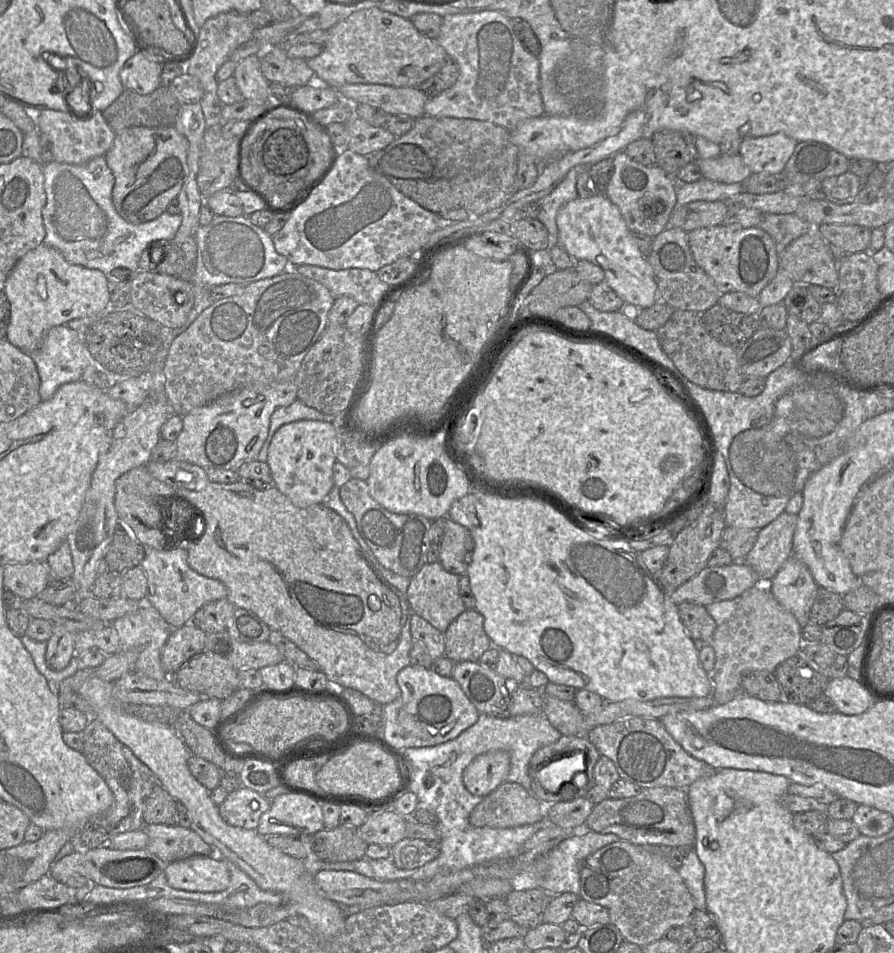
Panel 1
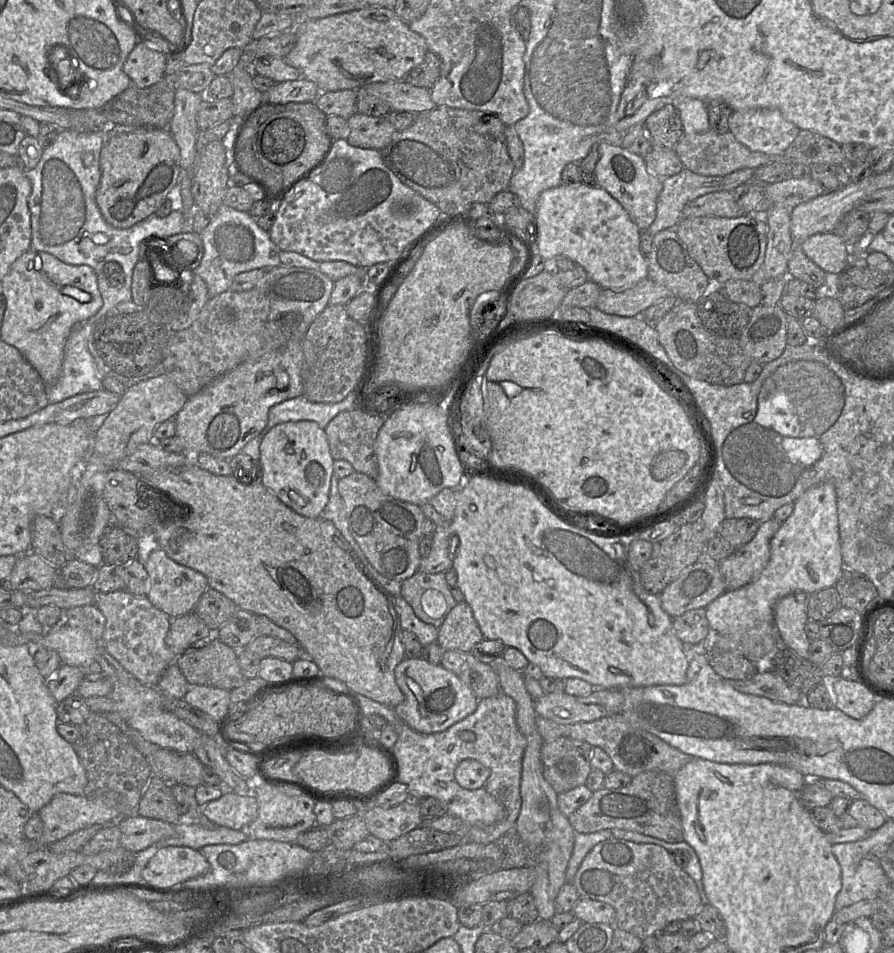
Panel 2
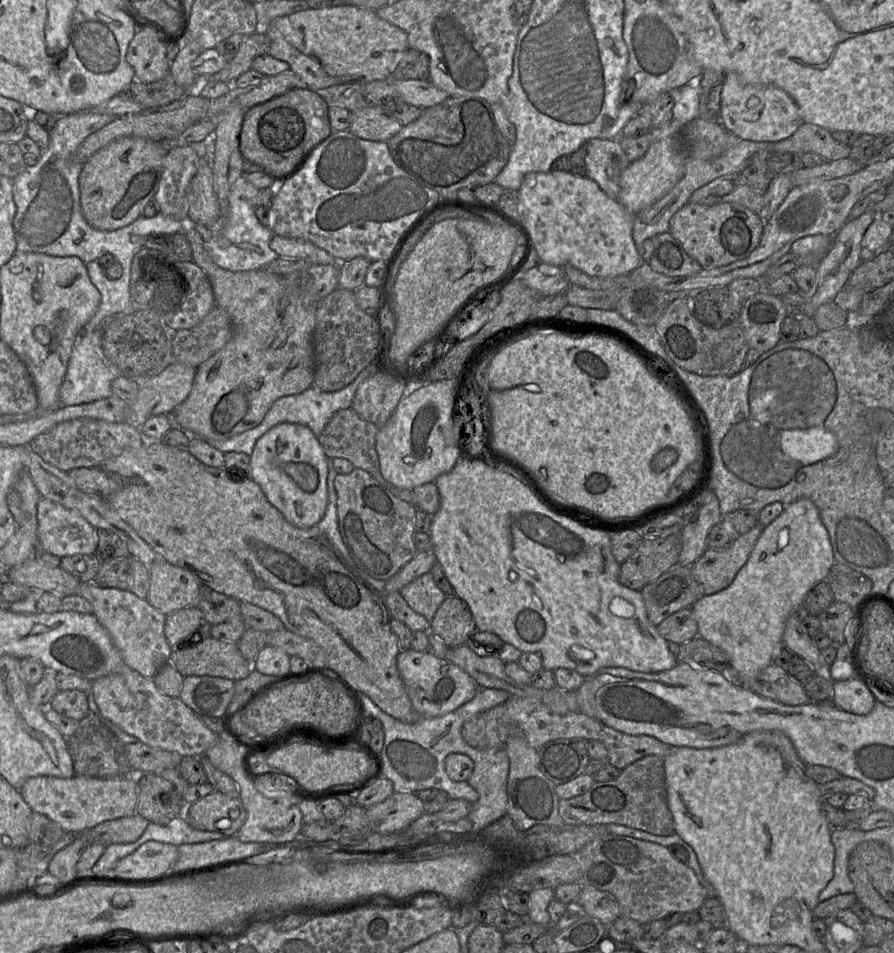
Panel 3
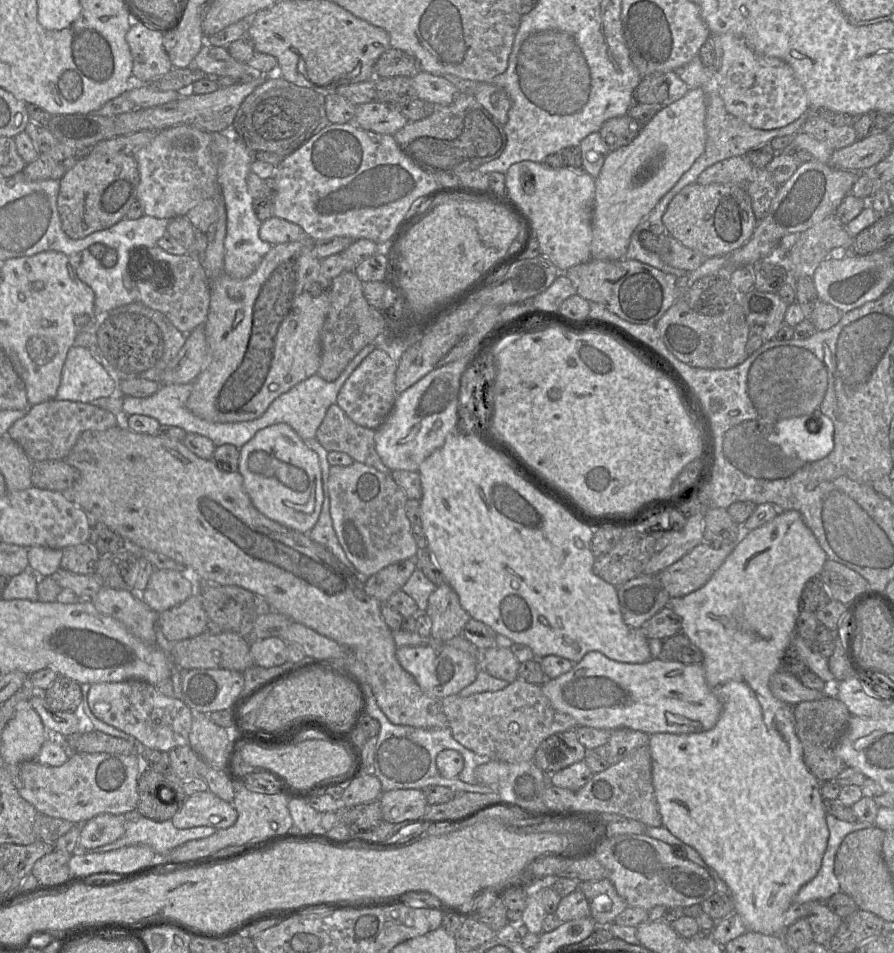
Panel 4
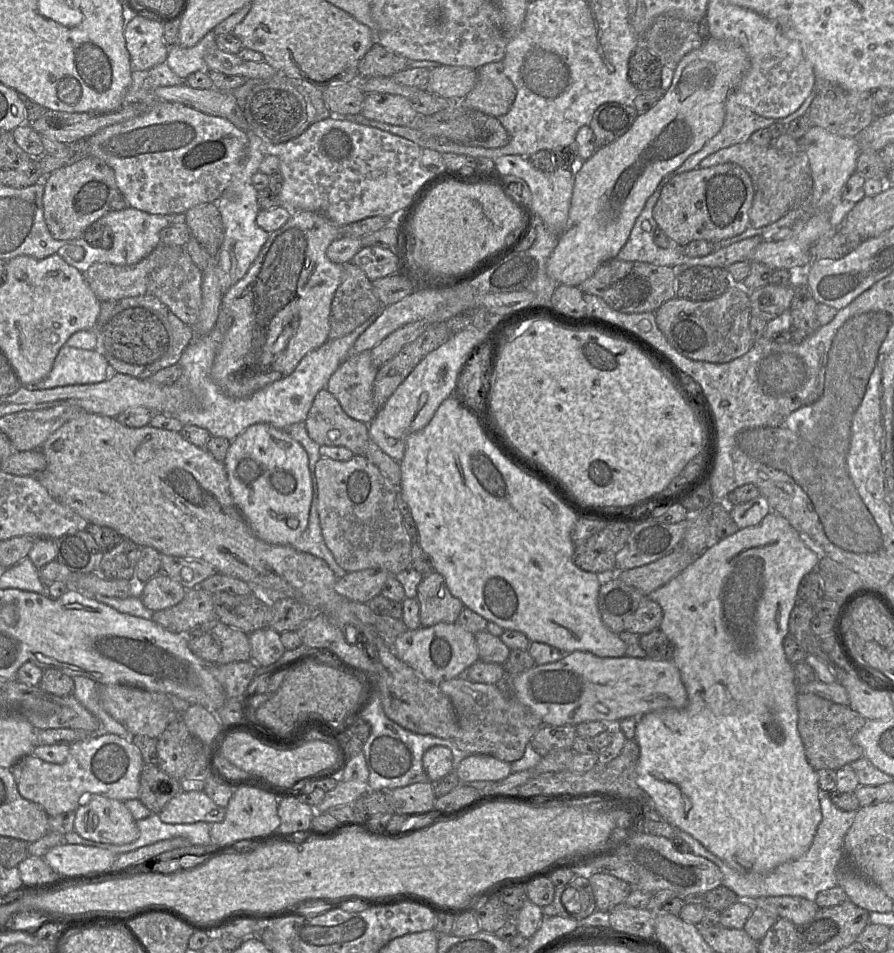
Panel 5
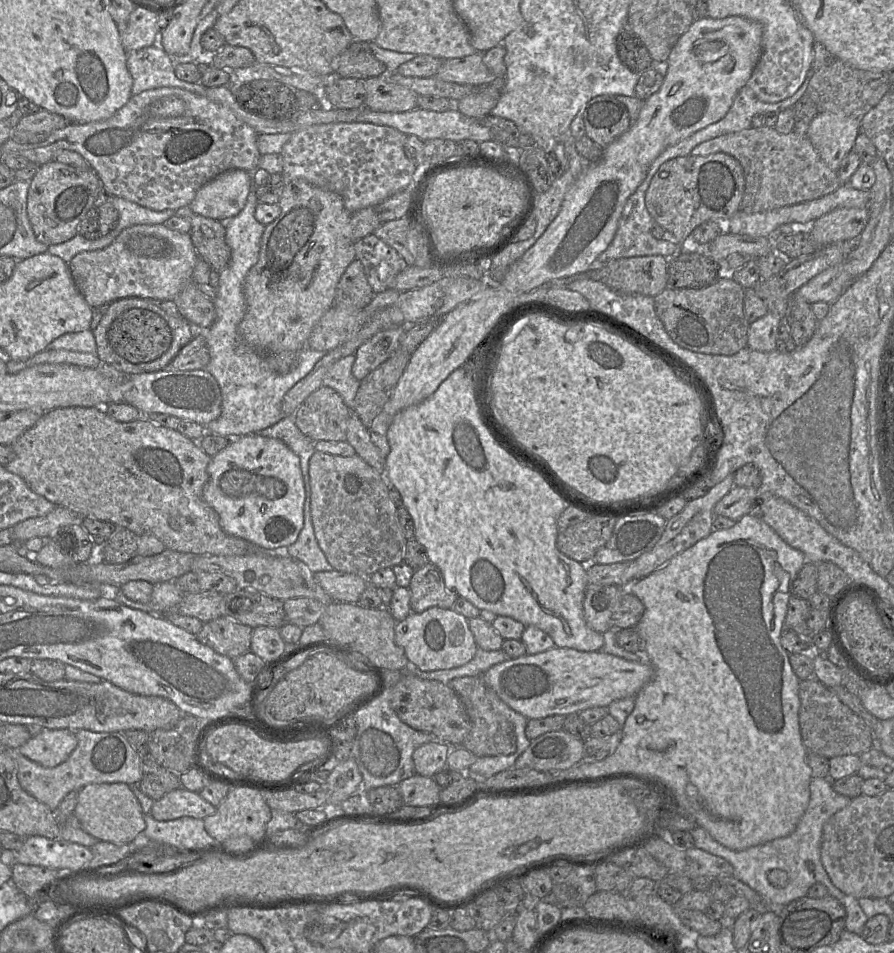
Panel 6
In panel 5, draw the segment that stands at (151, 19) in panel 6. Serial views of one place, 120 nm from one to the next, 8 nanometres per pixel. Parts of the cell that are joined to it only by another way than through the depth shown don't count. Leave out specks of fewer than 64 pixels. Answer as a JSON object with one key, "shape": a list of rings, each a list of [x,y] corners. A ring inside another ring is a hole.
{"shape":[[[129,17],[124,26],[131,70],[143,71],[166,62],[169,46],[164,40],[164,25],[143,17]]]}

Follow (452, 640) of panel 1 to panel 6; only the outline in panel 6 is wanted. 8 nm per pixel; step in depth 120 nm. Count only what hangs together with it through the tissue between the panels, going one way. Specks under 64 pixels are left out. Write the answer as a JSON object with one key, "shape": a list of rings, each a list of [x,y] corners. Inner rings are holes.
{"shape":[[[431,562],[416,570],[409,587],[411,612],[421,613],[432,607],[452,609],[458,595],[447,589],[440,570]]]}

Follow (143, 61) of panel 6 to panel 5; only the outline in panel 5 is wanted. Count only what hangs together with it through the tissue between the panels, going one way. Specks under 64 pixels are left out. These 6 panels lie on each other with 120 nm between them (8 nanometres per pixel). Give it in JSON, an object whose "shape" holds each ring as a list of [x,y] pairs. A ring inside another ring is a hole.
{"shape":[[[166,62],[151,69],[132,71],[132,83],[128,88],[124,104],[139,101],[154,101],[154,90],[163,86],[177,86],[185,83]]]}

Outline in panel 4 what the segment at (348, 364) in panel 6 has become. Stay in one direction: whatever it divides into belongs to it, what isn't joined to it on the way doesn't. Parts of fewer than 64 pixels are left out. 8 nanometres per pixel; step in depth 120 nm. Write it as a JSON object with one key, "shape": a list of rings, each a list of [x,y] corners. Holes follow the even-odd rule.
{"shape":[[[375,348],[345,381],[336,403],[354,423],[376,430],[392,410],[399,395],[395,390],[396,368],[396,361],[386,351]]]}

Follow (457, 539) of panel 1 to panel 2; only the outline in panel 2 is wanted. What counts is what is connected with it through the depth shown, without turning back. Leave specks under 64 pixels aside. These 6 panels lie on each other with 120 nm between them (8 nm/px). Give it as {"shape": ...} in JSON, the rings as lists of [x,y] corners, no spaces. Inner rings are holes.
{"shape":[[[430,503],[420,506],[426,518],[436,525],[431,551],[426,558],[421,557],[418,571],[439,573],[451,569],[453,557],[449,551],[450,521],[438,513]]]}

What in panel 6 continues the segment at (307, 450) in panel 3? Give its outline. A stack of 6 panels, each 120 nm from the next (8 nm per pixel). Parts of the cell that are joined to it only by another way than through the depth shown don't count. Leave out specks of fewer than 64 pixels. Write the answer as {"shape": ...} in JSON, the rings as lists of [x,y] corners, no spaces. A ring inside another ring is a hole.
{"shape":[[[258,433],[231,439],[223,450],[211,457],[211,460],[207,466],[207,473],[208,481],[203,488],[203,498],[206,503],[217,513],[219,524],[227,534],[247,540],[259,546],[265,552],[282,552],[284,548],[293,544],[297,540],[304,525],[304,481],[300,469],[299,457],[281,440],[266,437]]]}

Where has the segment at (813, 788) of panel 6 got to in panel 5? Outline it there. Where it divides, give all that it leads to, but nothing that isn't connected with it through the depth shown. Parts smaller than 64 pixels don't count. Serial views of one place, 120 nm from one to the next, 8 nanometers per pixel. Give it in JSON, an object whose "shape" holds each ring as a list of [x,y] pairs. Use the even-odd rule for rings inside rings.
{"shape":[[[821,789],[820,807],[822,820],[809,850],[800,858],[783,863],[766,873],[739,872],[733,869],[709,851],[699,840],[677,827],[675,837],[681,836],[690,846],[692,853],[702,856],[716,864],[723,873],[722,885],[731,889],[741,901],[752,901],[760,897],[779,896],[797,896],[815,901],[821,891],[839,886],[837,869],[844,858],[843,841],[856,816],[856,811],[844,811],[835,806],[831,800],[830,793],[822,792]]]}

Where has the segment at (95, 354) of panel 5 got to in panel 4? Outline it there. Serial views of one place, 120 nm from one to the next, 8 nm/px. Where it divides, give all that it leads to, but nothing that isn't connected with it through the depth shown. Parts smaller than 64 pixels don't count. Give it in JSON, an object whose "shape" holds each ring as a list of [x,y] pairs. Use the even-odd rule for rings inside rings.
{"shape":[[[73,345],[65,360],[56,398],[84,403],[119,393],[118,381],[106,371],[90,348]]]}

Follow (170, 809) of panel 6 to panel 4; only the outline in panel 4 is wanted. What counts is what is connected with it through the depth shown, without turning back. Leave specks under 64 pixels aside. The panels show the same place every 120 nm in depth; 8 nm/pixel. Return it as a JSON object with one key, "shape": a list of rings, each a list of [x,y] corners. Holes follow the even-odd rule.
{"shape":[[[207,790],[187,796],[171,822],[178,829],[207,826],[217,830],[234,825],[236,820],[232,804]]]}

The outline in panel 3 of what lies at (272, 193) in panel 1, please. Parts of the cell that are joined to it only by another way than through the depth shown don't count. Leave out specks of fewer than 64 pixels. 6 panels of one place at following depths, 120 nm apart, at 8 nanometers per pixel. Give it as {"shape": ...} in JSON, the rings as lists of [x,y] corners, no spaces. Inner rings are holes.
{"shape":[[[293,88],[264,103],[249,108],[243,119],[239,149],[246,162],[256,164],[272,181],[291,176],[310,154],[333,132],[327,102],[308,88]]]}

